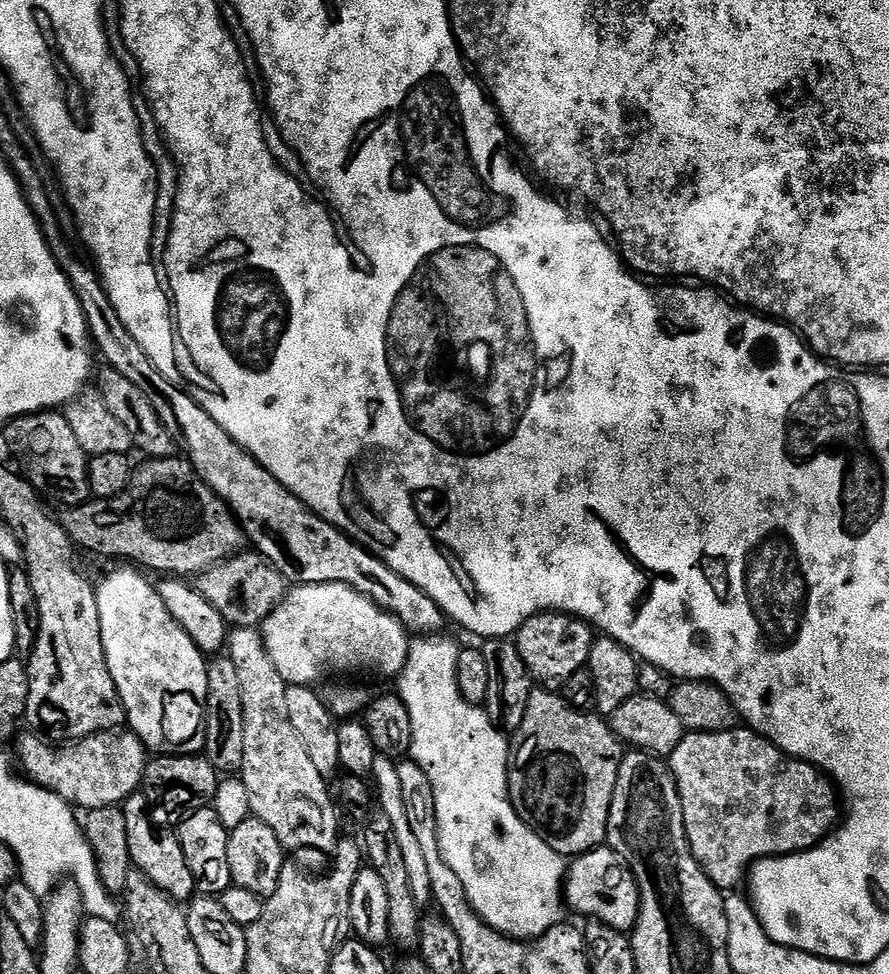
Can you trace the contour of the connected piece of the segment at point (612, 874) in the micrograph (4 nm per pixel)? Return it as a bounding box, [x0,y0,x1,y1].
[564,846,640,933]

